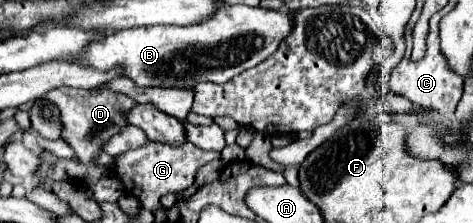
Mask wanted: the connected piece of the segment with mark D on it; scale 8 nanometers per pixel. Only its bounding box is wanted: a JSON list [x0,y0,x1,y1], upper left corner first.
[42,88,132,182]

